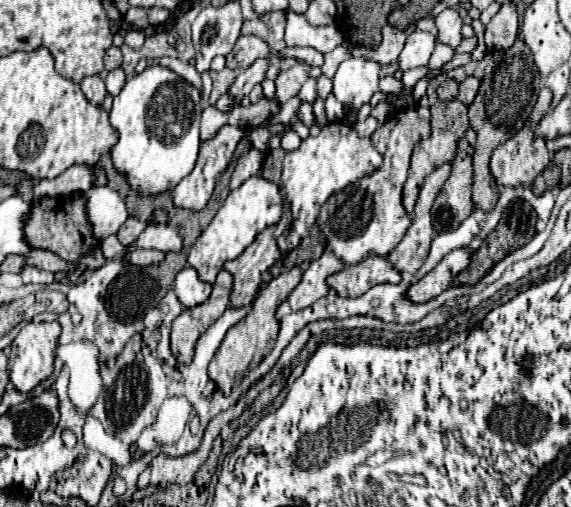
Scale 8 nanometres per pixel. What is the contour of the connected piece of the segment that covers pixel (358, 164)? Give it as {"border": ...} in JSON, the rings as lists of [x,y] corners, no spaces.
{"border":[[[334,121],[322,127],[318,137],[308,137],[296,151],[288,151],[284,157],[282,169],[282,185],[286,189],[286,199],[292,211],[292,227],[288,233],[278,237],[278,249],[286,255],[292,251],[300,239],[308,233],[314,225],[320,205],[336,191],[344,189],[346,185],[362,179],[364,175],[376,171],[382,163],[382,155],[374,149],[370,139],[358,137],[352,125],[344,121]]]}

